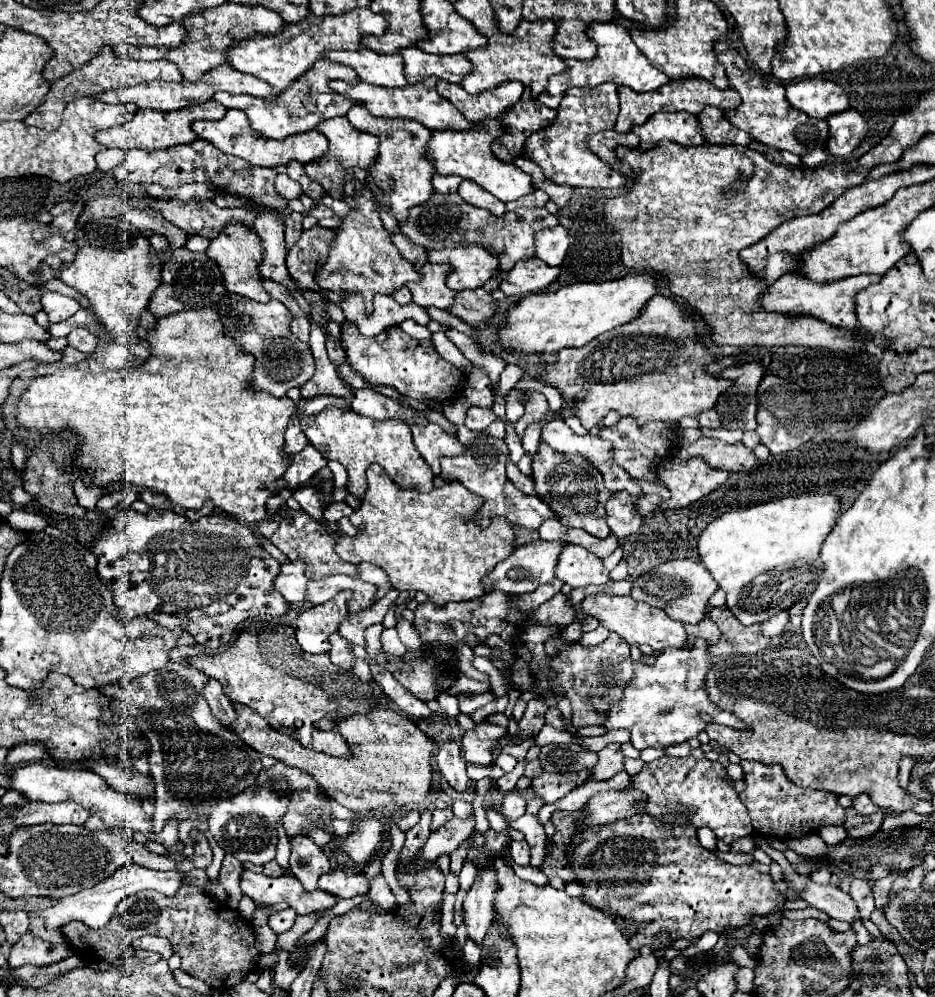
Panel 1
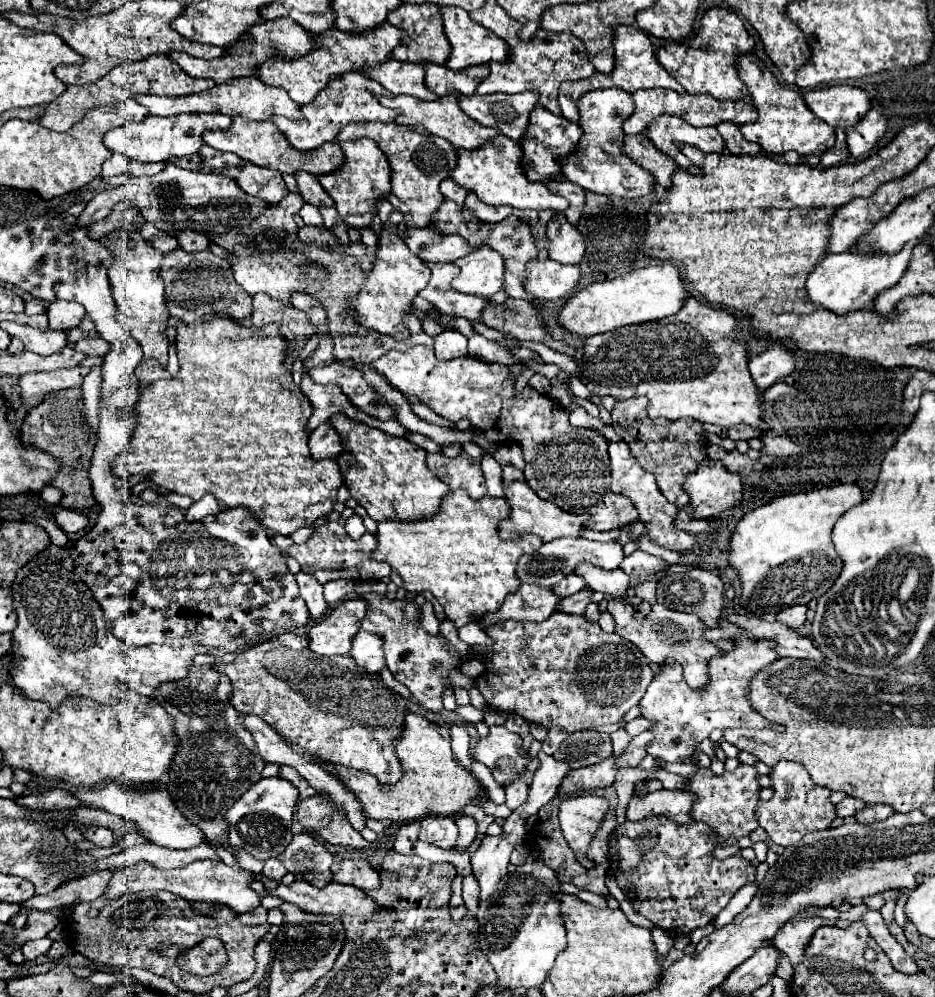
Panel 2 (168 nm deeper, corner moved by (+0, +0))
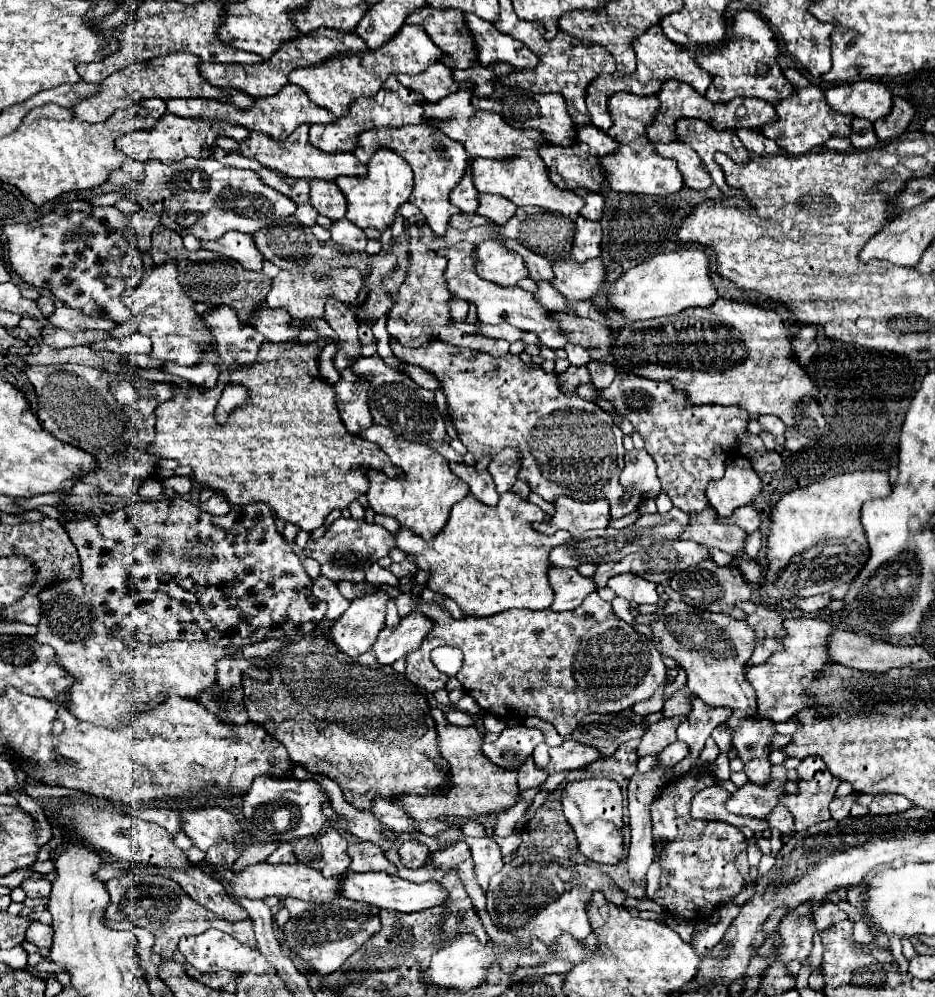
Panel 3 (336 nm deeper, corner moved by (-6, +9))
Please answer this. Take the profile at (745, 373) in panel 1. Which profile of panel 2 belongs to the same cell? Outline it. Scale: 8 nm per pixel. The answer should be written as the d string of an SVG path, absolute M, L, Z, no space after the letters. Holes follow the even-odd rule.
M773 346L749 360L749 372L759 390L767 390L771 384L783 380L795 368L795 360L789 350Z

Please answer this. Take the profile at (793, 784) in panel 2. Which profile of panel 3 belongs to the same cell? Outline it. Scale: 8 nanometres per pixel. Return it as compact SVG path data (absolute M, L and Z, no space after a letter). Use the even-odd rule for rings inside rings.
M805 757L797 767L797 773L801 777L799 793L781 797L781 803L793 813L795 831L805 831L819 821L831 819L829 803L833 801L841 779L831 775L819 757Z

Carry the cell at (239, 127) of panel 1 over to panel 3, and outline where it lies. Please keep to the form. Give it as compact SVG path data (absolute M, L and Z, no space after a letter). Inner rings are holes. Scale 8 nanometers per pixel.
M297 127L297 131L293 131L293 135L289 135L289 139L285 139L285 143L273 143L273 139L267 139L267 135L251 131L251 135L245 143L233 143L233 139L217 139L217 145L223 151L241 153L249 159L259 161L263 167L267 167L271 171L277 171L281 175L293 177L293 179L335 181L341 175L353 175L353 177L361 177L361 175L365 177L367 175L367 167L363 163L359 163L353 153L347 153L347 151L325 153L325 151L313 147L309 143L309 127Z

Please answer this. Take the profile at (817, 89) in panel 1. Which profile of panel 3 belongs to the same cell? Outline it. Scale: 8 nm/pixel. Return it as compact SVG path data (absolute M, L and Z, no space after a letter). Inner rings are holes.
M853 81L827 89L827 103L833 111L843 115L851 113L855 117L877 121L889 115L893 105L891 91L875 81Z

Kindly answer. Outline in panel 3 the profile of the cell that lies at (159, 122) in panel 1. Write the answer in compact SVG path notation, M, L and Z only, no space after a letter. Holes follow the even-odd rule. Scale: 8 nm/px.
M165 113L153 131L137 131L117 139L117 149L121 149L129 159L135 159L139 163L149 163L149 161L177 163L185 157L207 159L215 147L217 137L231 137L237 143L241 143L249 139L249 131L245 131L245 127L229 127L229 123L205 123L205 121L181 119L173 113Z

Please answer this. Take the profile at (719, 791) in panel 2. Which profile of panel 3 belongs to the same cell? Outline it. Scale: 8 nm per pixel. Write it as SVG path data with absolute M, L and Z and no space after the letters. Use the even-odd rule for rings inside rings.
M775 765L773 767L773 781L769 787L753 787L753 783L747 783L737 793L733 793L727 801L727 809L735 815L743 817L757 817L765 819L773 807L779 803L779 797L785 795L785 783L787 783L787 767Z

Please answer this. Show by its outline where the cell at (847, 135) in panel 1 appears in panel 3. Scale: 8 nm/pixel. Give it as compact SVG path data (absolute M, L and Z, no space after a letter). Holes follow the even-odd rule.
M895 97L893 99L893 111L885 119L875 121L877 137L879 139L887 139L887 137L897 139L897 137L901 137L907 131L907 127L911 125L913 117L915 117L913 105L903 97Z

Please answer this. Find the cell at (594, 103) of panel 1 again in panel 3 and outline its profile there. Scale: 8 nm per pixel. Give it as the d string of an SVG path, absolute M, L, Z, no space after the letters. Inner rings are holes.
M617 93L609 101L609 111L613 117L613 127L607 131L615 141L621 143L613 155L601 159L601 165L607 175L607 183L613 191L621 193L635 193L635 195L673 195L681 191L683 175L677 169L673 159L665 159L655 151L655 145L647 137L647 127L659 113L659 99L657 97L639 97L631 93Z

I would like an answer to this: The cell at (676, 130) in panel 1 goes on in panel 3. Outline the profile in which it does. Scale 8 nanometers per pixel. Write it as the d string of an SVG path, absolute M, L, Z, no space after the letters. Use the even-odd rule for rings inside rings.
M681 119L677 123L677 135L681 141L689 143L703 159L705 167L711 173L711 179L717 187L721 187L721 191L725 195L739 195L737 191L733 191L733 187L729 187L725 183L723 171L721 167L715 163L713 155L717 151L729 155L735 163L747 163L751 159L751 153L743 147L743 143L739 141L739 137L735 135L735 131L715 131L713 127L709 127L705 121L699 119Z

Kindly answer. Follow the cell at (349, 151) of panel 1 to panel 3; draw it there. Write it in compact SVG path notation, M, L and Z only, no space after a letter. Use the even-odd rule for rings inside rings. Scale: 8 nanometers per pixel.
M381 149L373 155L367 169L369 169L367 177L363 177L363 179L361 177L341 177L341 179L337 179L337 185L347 199L347 219L361 229L373 227L383 233L387 227L391 227L391 223L397 215L397 209L409 199L409 195L413 191L413 171L405 163L405 159L401 159L397 153L385 151L385 149Z

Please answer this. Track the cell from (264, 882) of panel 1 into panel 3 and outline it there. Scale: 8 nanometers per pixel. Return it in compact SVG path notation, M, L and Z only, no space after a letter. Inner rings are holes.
M349 873L343 883L343 897L371 903L381 909L391 909L399 913L413 913L423 911L433 905L443 905L447 901L447 891L437 881L425 881L425 883L413 883L407 879L401 879L399 875L387 875L387 873Z

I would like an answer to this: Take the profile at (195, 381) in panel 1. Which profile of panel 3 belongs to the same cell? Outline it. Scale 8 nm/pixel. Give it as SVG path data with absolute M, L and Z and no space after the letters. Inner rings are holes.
M321 339L309 345L265 343L259 351L259 359L249 371L237 371L231 373L231 379L219 379L215 389L197 391L191 387L189 391L181 391L177 387L173 399L161 403L161 407L155 411L155 441L149 445L149 453L175 459L179 465L193 467L193 477L197 483L221 491L233 505L269 503L277 519L295 523L303 531L315 531L333 509L347 509L353 501L367 493L369 469L387 471L387 465L389 469L395 469L389 463L389 457L383 455L375 443L365 441L359 435L351 435L341 423L333 401L333 385L329 385L319 375L317 367L319 353L327 343L331 343L331 339ZM227 383L245 383L245 387L249 387L251 403L233 411L229 423L219 427L211 411L217 405L217 399L221 399L223 387Z

